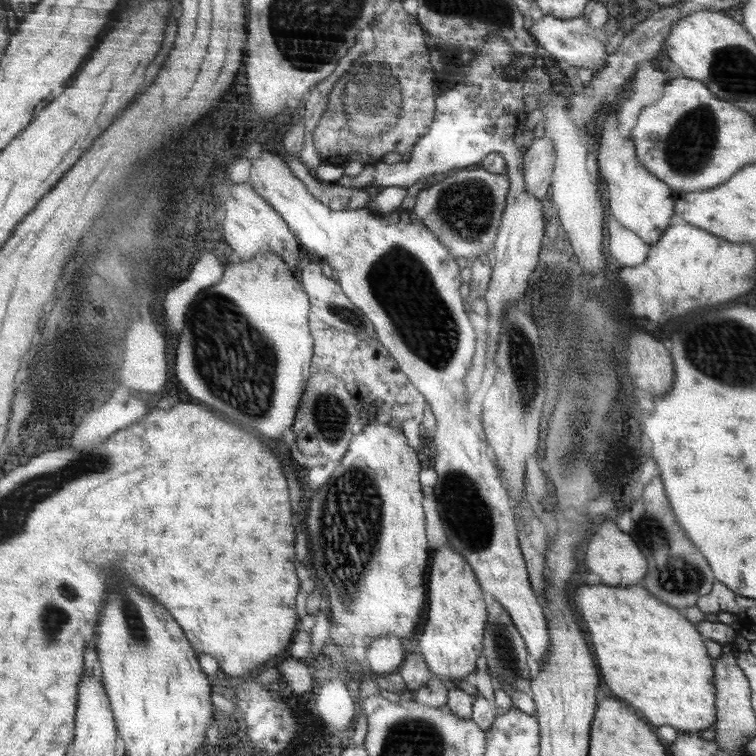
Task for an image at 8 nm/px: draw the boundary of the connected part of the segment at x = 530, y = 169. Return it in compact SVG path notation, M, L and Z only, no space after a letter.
M547 136L535 138L525 152L521 176L527 192L537 196L543 204L553 184L553 168L555 168L555 148L549 144Z

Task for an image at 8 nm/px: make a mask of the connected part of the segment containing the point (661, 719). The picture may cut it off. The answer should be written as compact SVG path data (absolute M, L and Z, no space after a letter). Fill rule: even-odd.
M575 582L573 602L589 632L599 674L609 690L633 706L651 726L671 726L681 734L711 730L717 720L715 672L695 624L661 604L643 586L609 588Z

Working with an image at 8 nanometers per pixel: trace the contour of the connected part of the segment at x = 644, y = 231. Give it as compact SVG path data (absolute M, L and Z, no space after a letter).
M611 110L605 116L603 130L599 134L597 166L601 182L607 184L607 204L611 216L615 216L623 228L645 240L647 246L655 244L669 228L669 220L675 214L675 192L667 184L661 184L661 180L655 180L649 172L645 172L643 164L639 164L631 138L623 138L619 134L617 110Z

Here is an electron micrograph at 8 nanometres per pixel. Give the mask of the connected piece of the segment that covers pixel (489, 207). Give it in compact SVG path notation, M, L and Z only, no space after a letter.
M463 168L425 186L425 190L415 196L411 212L417 214L423 226L429 228L429 232L433 232L453 256L475 260L487 256L493 248L507 204L507 192L509 180L505 172L493 176L485 168Z

